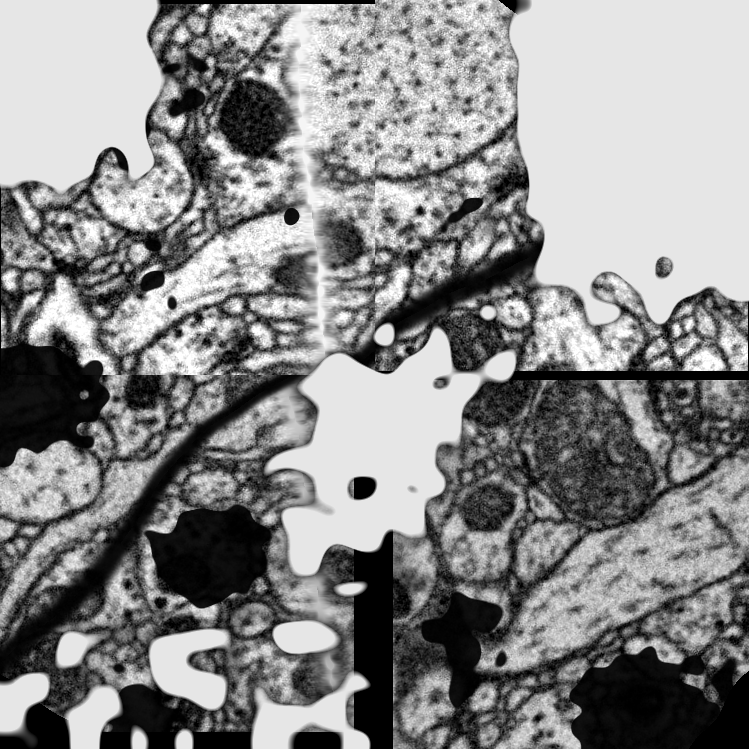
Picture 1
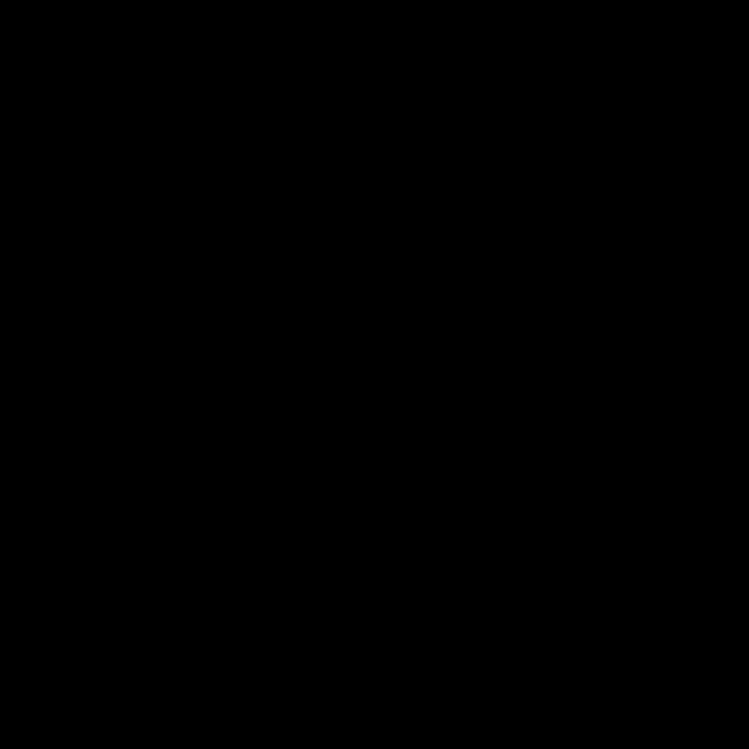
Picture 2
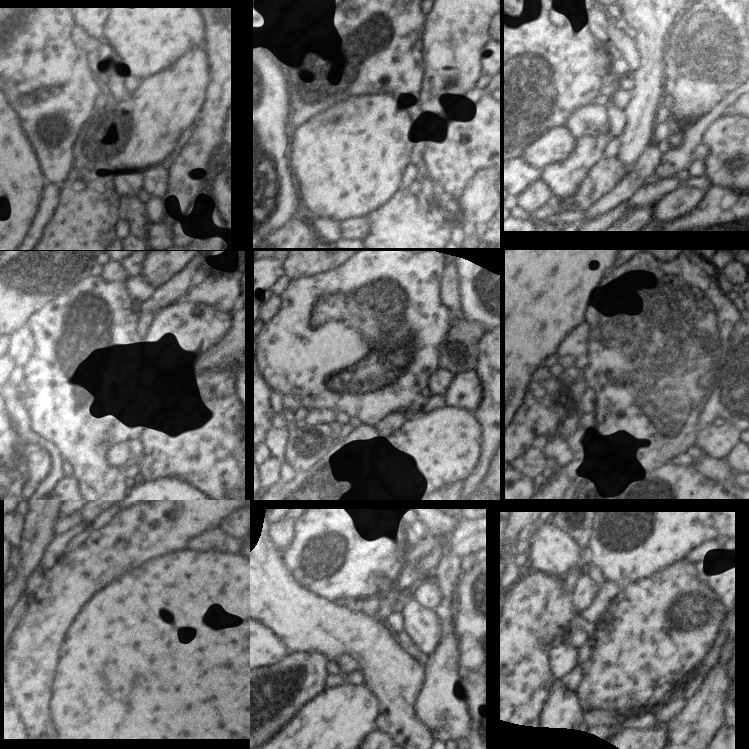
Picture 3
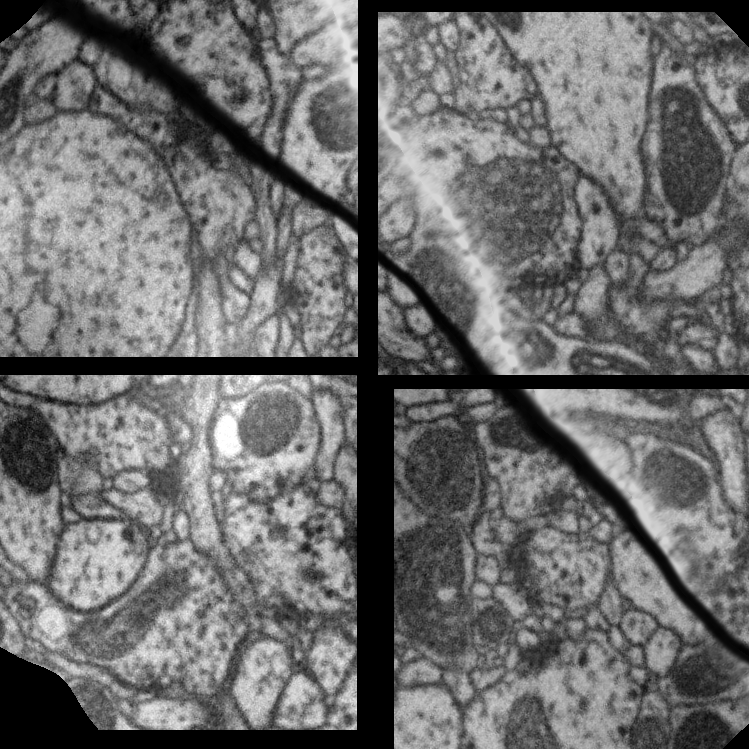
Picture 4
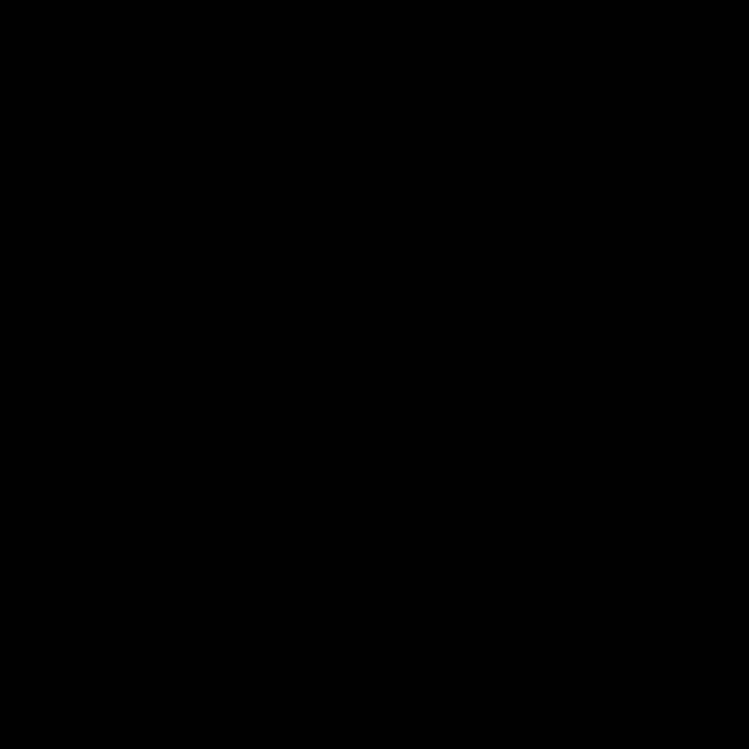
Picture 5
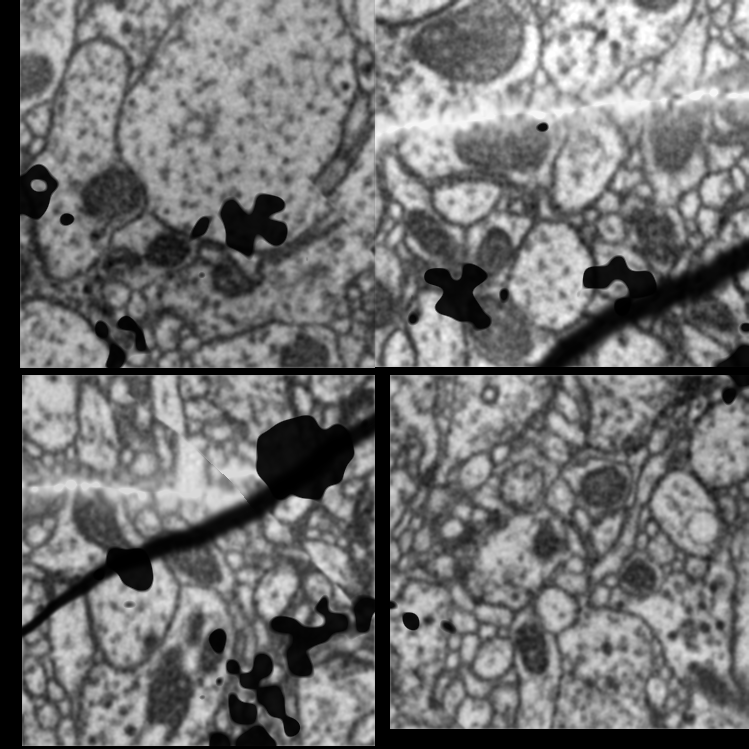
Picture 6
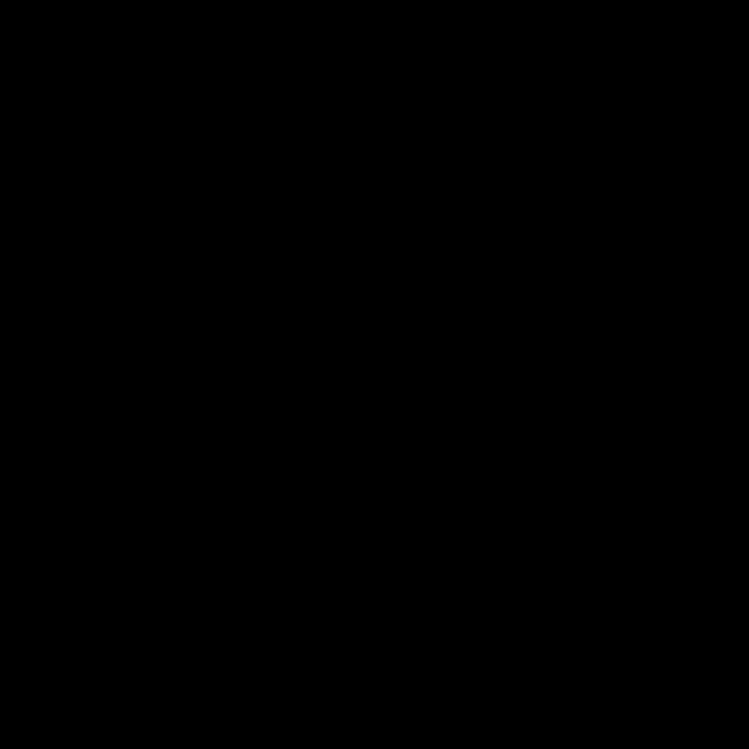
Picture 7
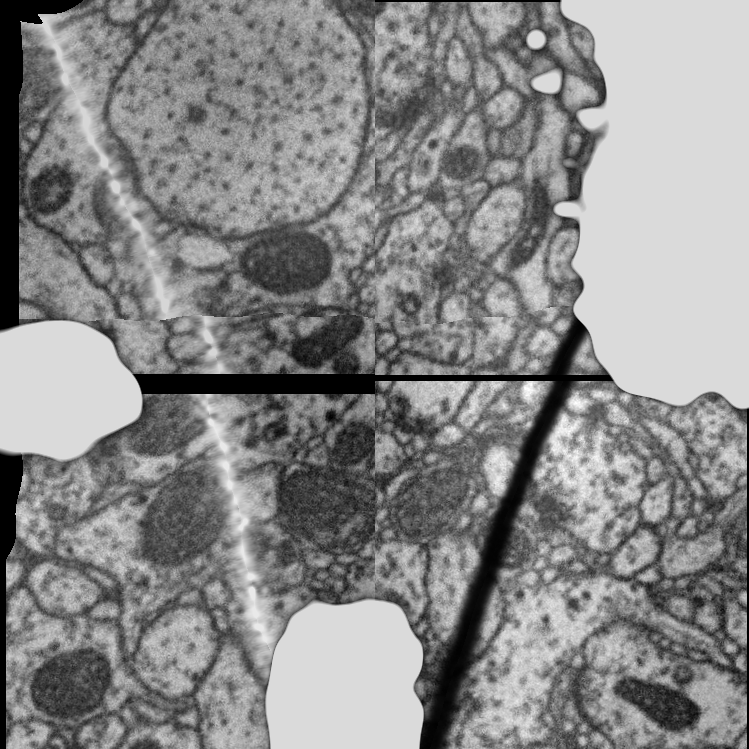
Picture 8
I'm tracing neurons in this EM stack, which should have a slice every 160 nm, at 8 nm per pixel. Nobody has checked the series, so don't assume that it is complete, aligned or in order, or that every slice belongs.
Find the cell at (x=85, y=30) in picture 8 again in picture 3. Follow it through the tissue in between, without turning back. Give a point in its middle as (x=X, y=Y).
(x=143, y=129)

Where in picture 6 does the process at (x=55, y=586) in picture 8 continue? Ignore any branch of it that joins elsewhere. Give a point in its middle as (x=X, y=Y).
(x=462, y=202)

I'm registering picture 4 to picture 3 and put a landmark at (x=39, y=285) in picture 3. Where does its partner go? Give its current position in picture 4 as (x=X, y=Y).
(x=417, y=575)

